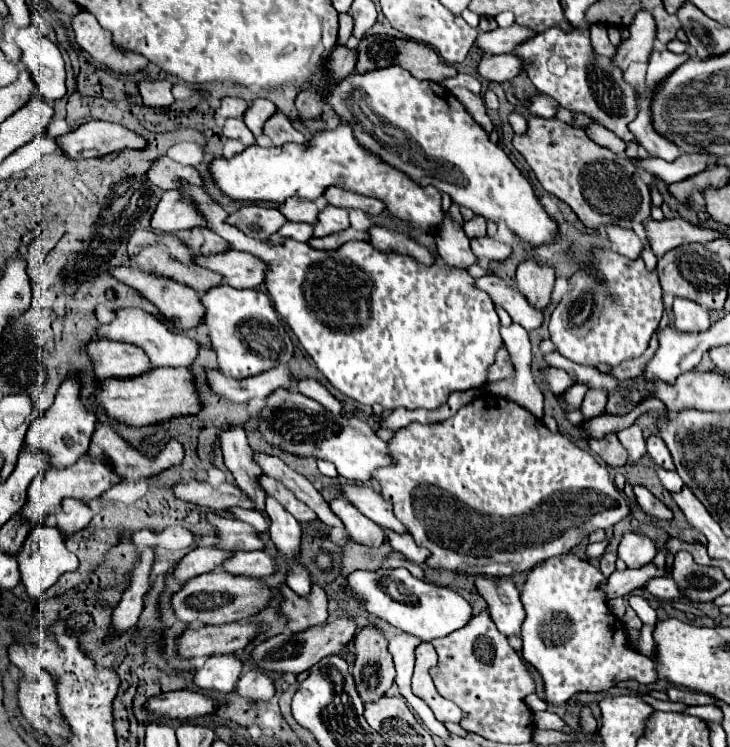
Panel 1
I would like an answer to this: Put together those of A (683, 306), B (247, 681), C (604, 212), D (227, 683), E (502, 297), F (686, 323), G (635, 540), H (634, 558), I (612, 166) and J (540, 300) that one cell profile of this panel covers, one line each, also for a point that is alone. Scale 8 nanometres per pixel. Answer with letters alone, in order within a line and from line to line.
A F
B
C I
D
E
G H
J

